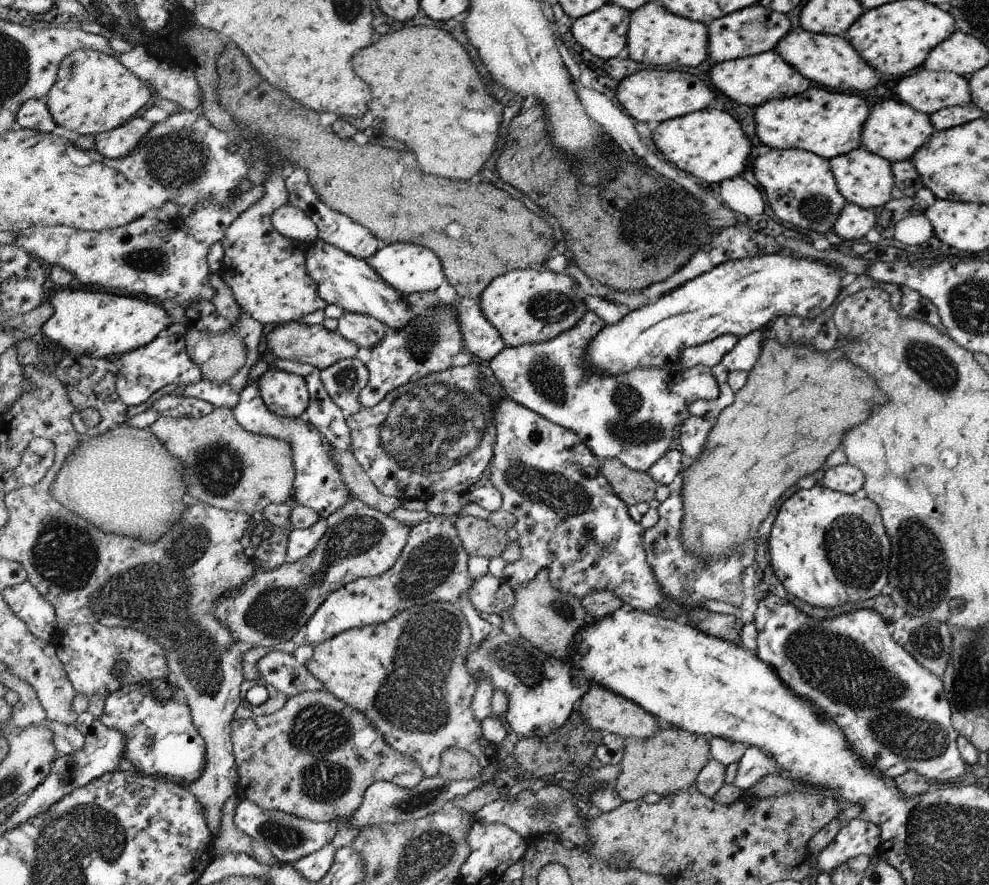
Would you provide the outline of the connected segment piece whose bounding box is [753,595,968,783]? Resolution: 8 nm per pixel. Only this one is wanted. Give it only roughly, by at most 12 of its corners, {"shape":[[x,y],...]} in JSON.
{"shape":[[756,608],[757,656],[888,781],[961,779],[943,680],[872,608]]}

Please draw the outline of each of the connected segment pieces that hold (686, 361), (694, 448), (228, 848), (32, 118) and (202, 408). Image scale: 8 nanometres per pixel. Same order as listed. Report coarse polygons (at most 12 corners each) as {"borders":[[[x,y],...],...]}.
{"borders":[[[727,334],[686,348],[683,368],[713,369],[734,348],[738,337]],[[691,415],[680,426],[685,465],[704,454],[713,425]],[[235,793],[222,806],[220,832],[213,836],[214,855],[252,855],[254,841],[238,829]],[[47,99],[23,105],[18,127],[53,133],[59,127]],[[169,395],[153,410],[165,417],[200,419],[215,410],[210,402]]]}

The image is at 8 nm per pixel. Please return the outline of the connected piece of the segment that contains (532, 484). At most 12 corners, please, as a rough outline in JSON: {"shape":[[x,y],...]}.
{"shape":[[496,404],[489,482],[514,514],[512,590],[546,571],[741,644],[664,596],[640,523],[572,430]]}

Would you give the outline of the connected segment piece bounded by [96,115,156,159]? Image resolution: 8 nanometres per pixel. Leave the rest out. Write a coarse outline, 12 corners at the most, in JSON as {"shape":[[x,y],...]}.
{"shape":[[139,115],[120,128],[98,134],[103,157],[126,158],[152,132]]}

